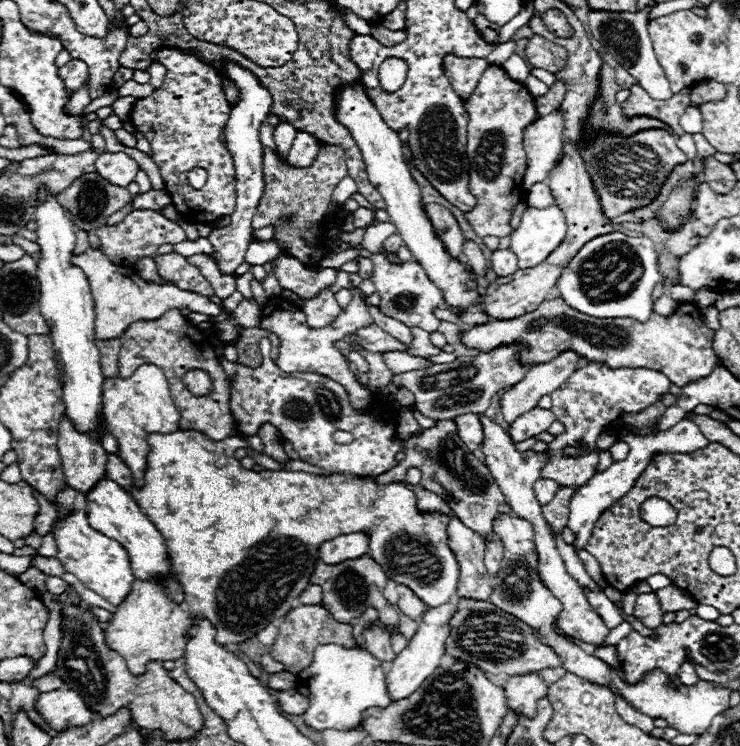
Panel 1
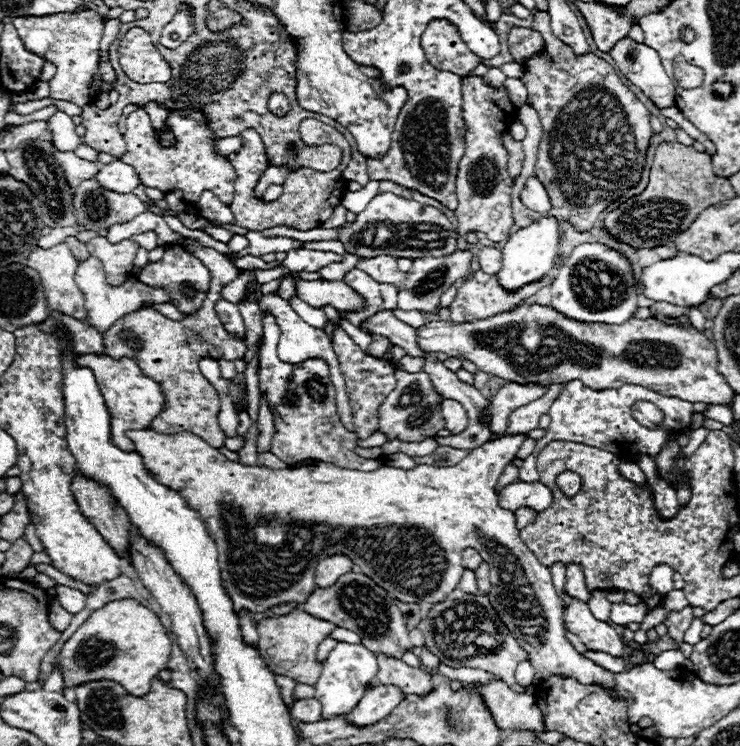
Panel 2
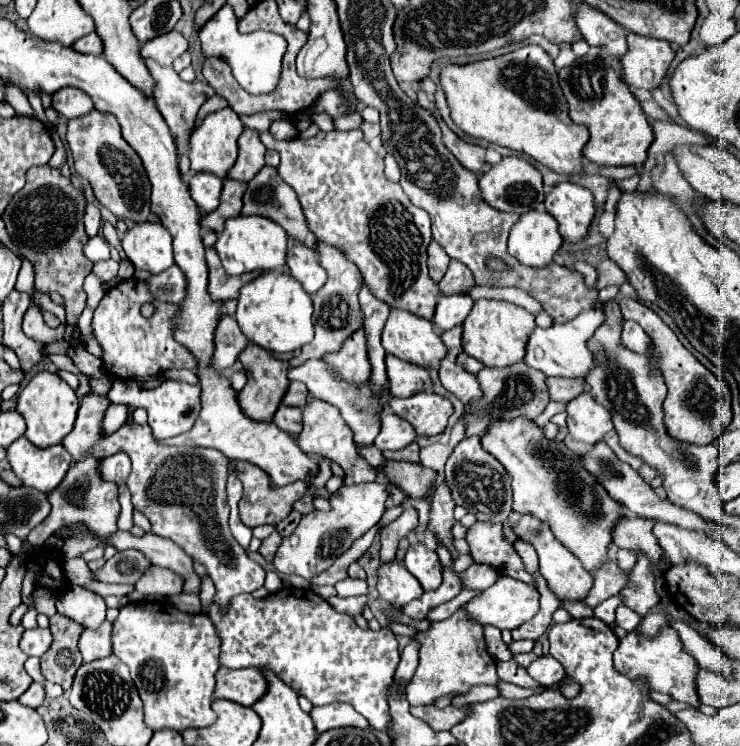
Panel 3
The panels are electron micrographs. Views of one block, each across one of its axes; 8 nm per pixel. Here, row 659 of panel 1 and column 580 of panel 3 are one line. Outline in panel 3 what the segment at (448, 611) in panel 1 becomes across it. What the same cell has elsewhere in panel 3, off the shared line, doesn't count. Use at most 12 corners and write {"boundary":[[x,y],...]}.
{"boundary":[[590,394],[568,402],[568,432],[594,446],[614,426]]}

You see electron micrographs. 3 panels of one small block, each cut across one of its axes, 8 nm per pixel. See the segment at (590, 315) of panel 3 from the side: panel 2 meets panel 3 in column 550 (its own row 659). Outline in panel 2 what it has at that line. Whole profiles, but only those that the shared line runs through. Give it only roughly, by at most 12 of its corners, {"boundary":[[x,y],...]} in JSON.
{"boundary":[[338,642],[314,684],[322,720],[350,714],[376,684],[376,656]]}

